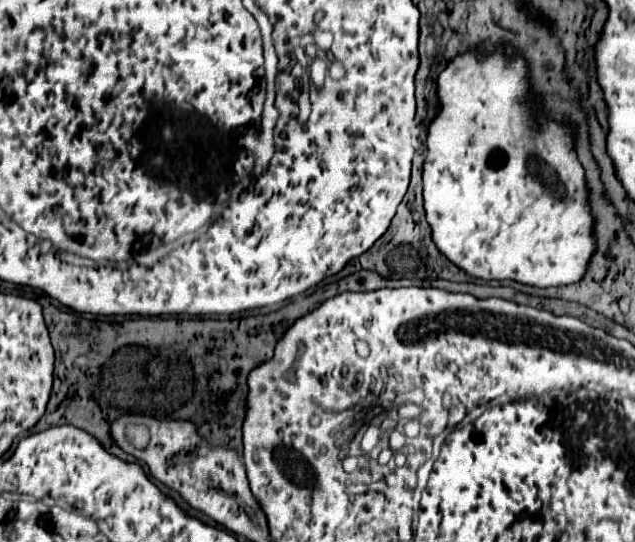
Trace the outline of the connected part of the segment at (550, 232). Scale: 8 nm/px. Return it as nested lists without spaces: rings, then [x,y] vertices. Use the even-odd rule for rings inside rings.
[[[497,50],[493,56],[485,58],[481,64],[473,54],[457,56],[437,78],[439,84],[439,100],[441,100],[441,112],[429,126],[427,136],[427,154],[425,154],[425,166],[423,166],[423,198],[425,198],[425,212],[427,222],[433,224],[435,244],[437,248],[459,268],[469,272],[471,276],[483,278],[483,280],[517,280],[529,286],[563,286],[579,282],[585,274],[585,266],[589,260],[589,254],[595,250],[593,242],[593,218],[589,214],[587,204],[587,190],[585,190],[585,172],[573,152],[573,136],[569,128],[557,124],[557,122],[545,122],[537,124],[531,120],[533,106],[529,104],[529,84],[527,84],[527,64],[523,58],[505,58],[501,50]]]

